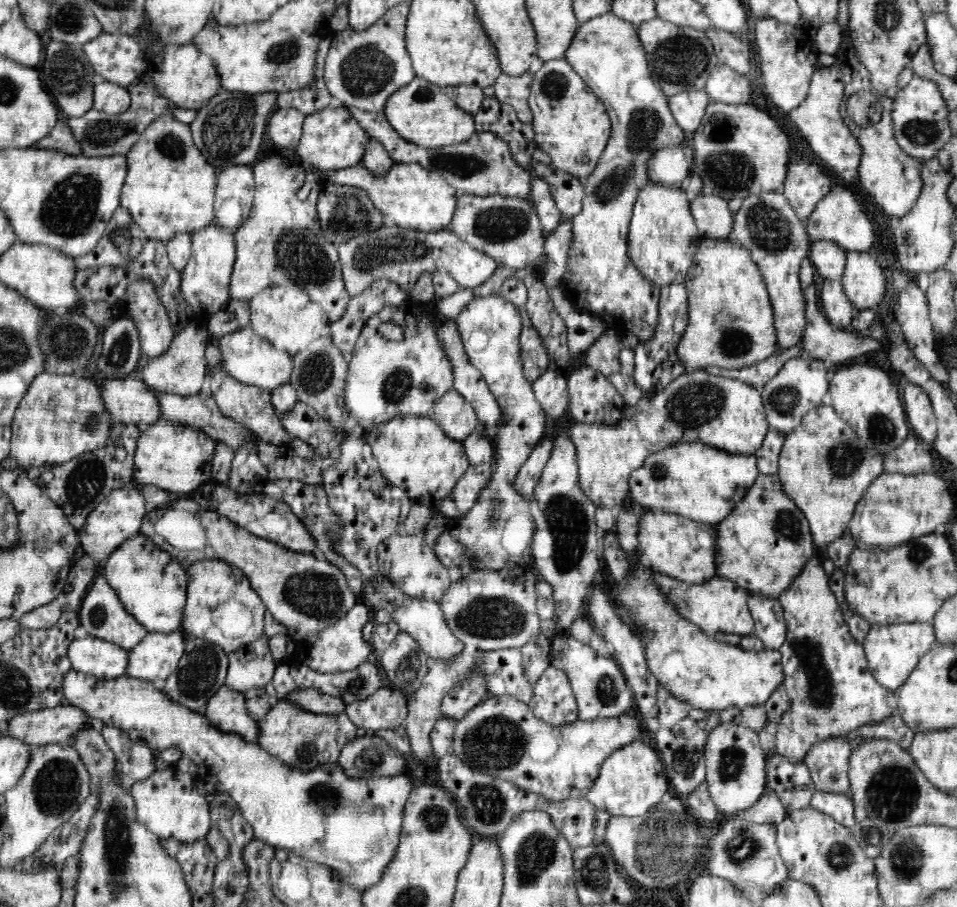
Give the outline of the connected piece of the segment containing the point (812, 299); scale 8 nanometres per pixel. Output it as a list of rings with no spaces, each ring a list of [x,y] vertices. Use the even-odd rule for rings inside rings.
[[[807,257],[801,262],[799,268],[800,287],[804,292],[804,301],[806,301],[806,330],[802,338],[799,338],[798,346],[803,349],[806,357],[812,360],[830,360],[835,364],[842,360],[850,360],[850,358],[862,358],[862,354],[866,352],[874,352],[874,356],[878,356],[881,352],[881,343],[872,337],[864,337],[855,334],[851,330],[839,329],[838,326],[833,326],[826,319],[826,315],[822,312],[822,308],[818,308],[818,292],[814,285],[814,268],[811,260]]]

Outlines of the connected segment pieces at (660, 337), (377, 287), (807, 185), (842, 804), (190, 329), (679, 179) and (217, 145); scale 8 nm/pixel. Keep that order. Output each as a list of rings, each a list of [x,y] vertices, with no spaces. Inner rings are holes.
[[[672,282],[672,285],[660,289],[658,322],[654,330],[654,337],[641,342],[634,350],[635,373],[633,376],[645,395],[656,394],[664,390],[669,382],[687,373],[682,361],[678,361],[678,353],[676,353],[676,346],[686,326],[688,326],[688,293],[686,293],[683,282]]]
[[[385,278],[375,280],[362,294],[351,298],[347,312],[340,321],[328,326],[327,335],[342,355],[350,359],[367,319],[385,307],[402,305],[408,298],[393,282]]]
[[[798,160],[787,166],[783,190],[789,204],[802,220],[809,217],[815,204],[830,192],[830,179],[816,164]]]
[[[817,791],[812,796],[811,808],[830,815],[838,824],[852,830],[857,822],[854,819],[855,806],[851,797]]]
[[[197,318],[192,320],[182,332],[175,334],[173,342],[170,344],[171,348],[168,348],[162,357],[148,359],[142,364],[144,367],[142,368],[142,381],[145,382],[146,386],[160,393],[180,396],[200,393],[207,376],[205,352],[211,339],[208,327],[198,324]]]
[[[674,145],[660,148],[647,162],[648,180],[662,186],[681,189],[685,177],[690,174],[693,150],[690,146]]]
[[[221,90],[197,110],[195,119],[189,124],[193,141],[217,173],[232,166],[252,166],[257,162],[258,156],[262,156],[260,148],[264,142],[266,124],[279,96],[274,93],[246,94]]]

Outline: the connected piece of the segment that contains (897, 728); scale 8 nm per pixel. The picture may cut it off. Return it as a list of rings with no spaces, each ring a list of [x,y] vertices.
[[[898,712],[888,716],[885,722],[878,722],[874,725],[860,726],[856,730],[850,730],[846,739],[850,743],[851,749],[860,748],[862,743],[868,740],[878,740],[878,738],[887,738],[908,751],[912,744],[913,733]]]

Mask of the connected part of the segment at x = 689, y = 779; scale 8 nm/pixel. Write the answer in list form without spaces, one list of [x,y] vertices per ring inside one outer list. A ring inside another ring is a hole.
[[[658,682],[658,720],[659,726],[655,734],[650,737],[653,747],[656,749],[662,765],[664,773],[668,777],[668,781],[678,796],[685,797],[695,792],[703,783],[705,783],[705,744],[710,731],[720,723],[734,723],[736,725],[741,722],[741,710],[738,707],[728,707],[726,710],[698,710],[691,708],[686,702],[681,702],[677,698],[673,698],[661,684]]]

